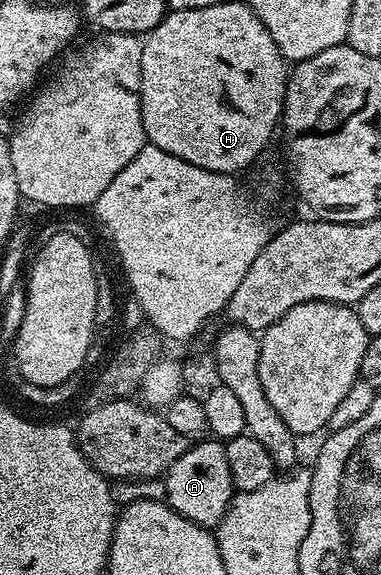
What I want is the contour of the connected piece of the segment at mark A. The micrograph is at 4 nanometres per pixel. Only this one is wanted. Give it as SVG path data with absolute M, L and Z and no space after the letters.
M216 438L205 439L190 443L189 449L169 467L169 471L163 477L163 496L183 518L213 530L225 517L235 489L231 470L227 466L224 443Z

